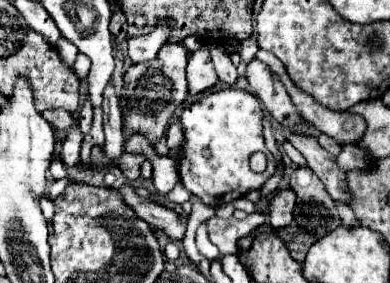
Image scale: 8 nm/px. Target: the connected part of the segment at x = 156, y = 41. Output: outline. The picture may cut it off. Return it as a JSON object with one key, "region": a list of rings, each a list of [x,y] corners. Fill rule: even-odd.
{"region":[[[164,21],[158,27],[154,27],[152,33],[128,39],[130,61],[132,63],[144,63],[144,61],[154,59],[158,55],[158,49],[168,41],[168,35],[170,35],[170,25],[166,25],[166,21]]]}

